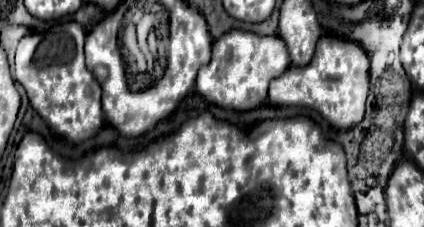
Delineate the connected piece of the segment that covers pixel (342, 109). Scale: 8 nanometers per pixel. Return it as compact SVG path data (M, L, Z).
M330 35L320 37L314 59L306 67L288 67L288 71L272 81L268 91L270 105L276 107L310 107L318 111L336 129L352 129L364 119L366 99L370 93L368 55L360 45Z

